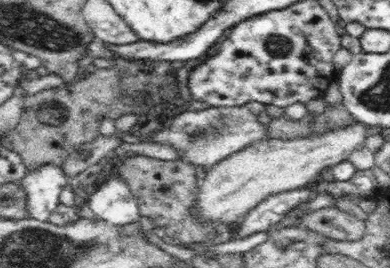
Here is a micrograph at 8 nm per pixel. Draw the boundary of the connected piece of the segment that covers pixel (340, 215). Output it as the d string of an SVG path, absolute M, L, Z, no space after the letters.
M325 207L301 214L302 225L310 231L319 232L329 240L358 240L366 231L366 222L342 209Z

